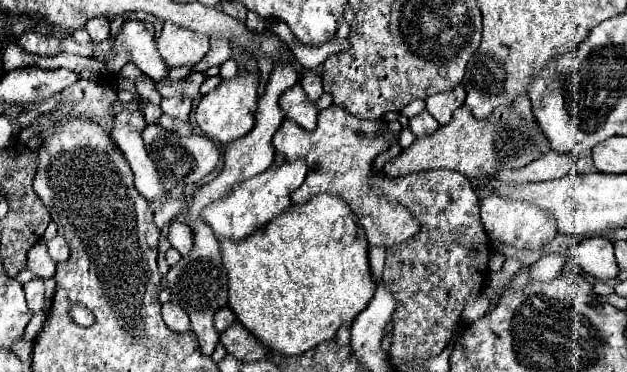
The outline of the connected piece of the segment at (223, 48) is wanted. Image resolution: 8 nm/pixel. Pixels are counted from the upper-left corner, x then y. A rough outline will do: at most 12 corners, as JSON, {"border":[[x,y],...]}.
{"border":[[210,37],[210,49],[192,71],[222,65],[232,55],[228,41]]}

